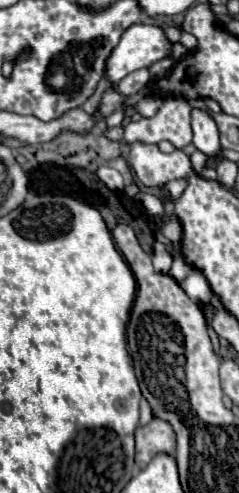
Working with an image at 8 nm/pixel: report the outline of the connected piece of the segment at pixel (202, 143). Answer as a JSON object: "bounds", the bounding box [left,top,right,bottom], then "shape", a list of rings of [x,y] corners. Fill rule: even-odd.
{"bounds":[192,109,220,155],"shape":[[[192,109],[192,133],[194,133],[194,145],[206,153],[206,155],[216,155],[220,149],[218,141],[218,127],[212,119],[210,113],[204,109]]]}

